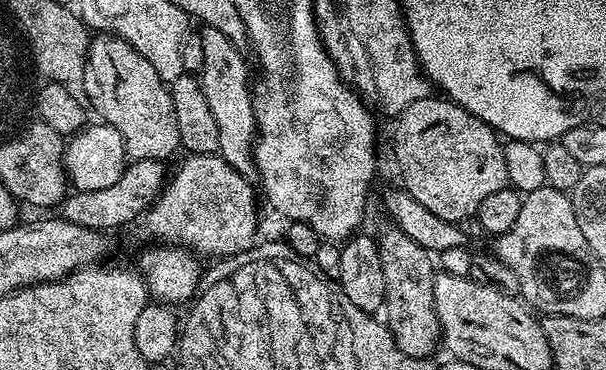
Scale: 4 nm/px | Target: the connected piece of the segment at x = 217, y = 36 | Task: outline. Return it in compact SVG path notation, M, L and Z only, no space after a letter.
M205 24L199 30L203 40L203 68L199 71L203 96L207 96L207 108L215 116L219 128L219 153L235 172L246 176L254 173L253 144L257 137L257 121L253 111L253 93L251 91L251 74L245 63L242 51L219 28Z

